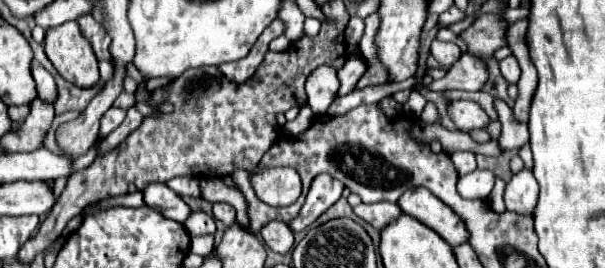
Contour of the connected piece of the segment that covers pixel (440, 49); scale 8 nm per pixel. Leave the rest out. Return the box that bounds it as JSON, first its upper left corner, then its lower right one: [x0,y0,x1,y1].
[431,41,461,69]

